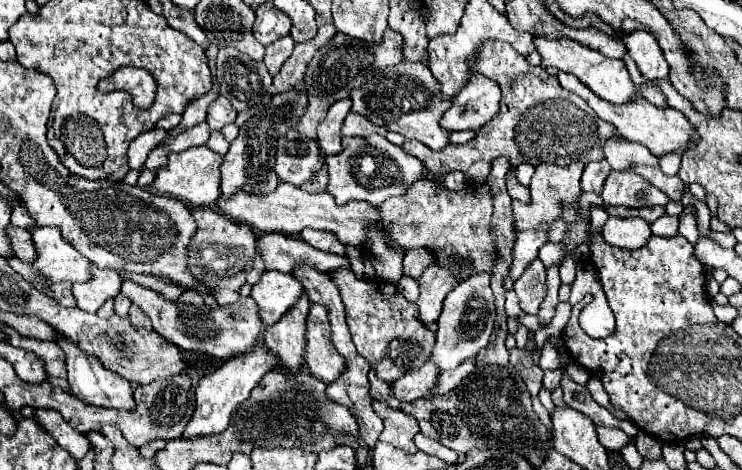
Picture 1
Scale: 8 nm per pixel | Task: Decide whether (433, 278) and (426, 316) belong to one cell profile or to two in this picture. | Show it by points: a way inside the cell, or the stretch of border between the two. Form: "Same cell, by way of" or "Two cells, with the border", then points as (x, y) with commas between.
Same cell, by way of (431, 297)

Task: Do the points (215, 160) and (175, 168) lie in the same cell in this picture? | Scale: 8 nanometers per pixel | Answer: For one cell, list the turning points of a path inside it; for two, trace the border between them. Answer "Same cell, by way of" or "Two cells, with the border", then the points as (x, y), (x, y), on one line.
Same cell, by way of (195, 168)

